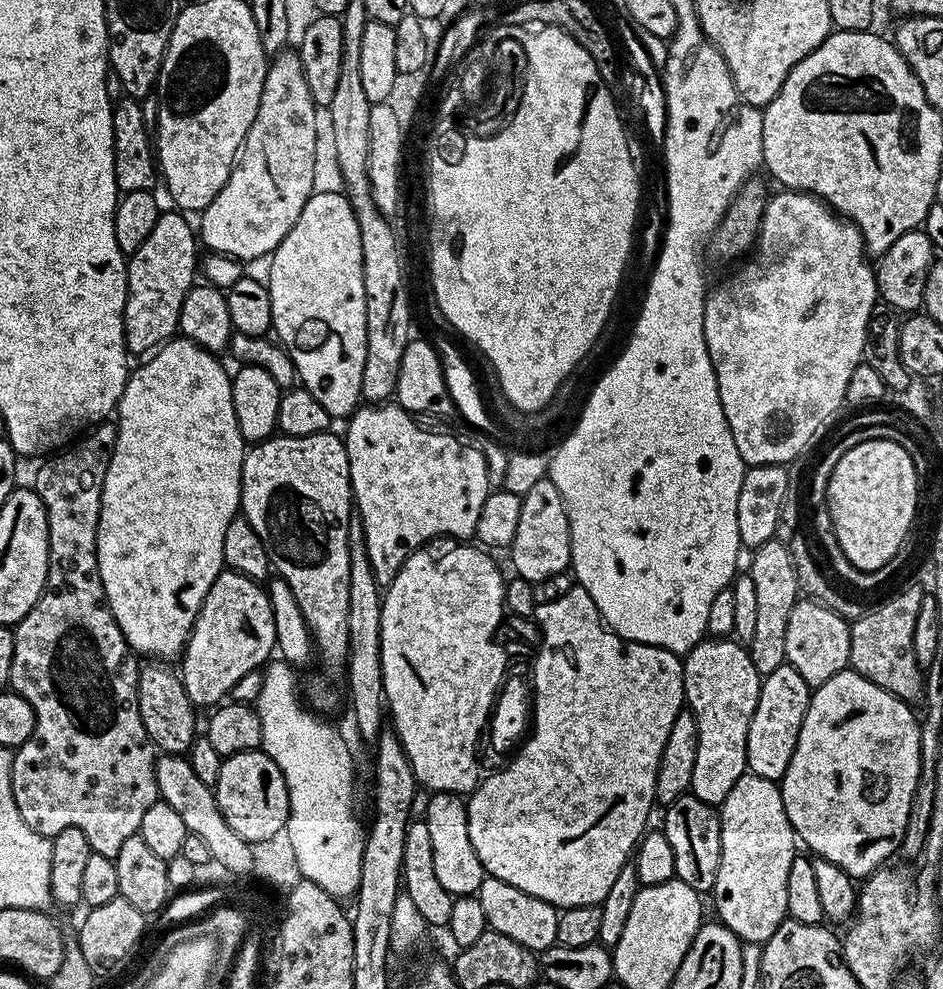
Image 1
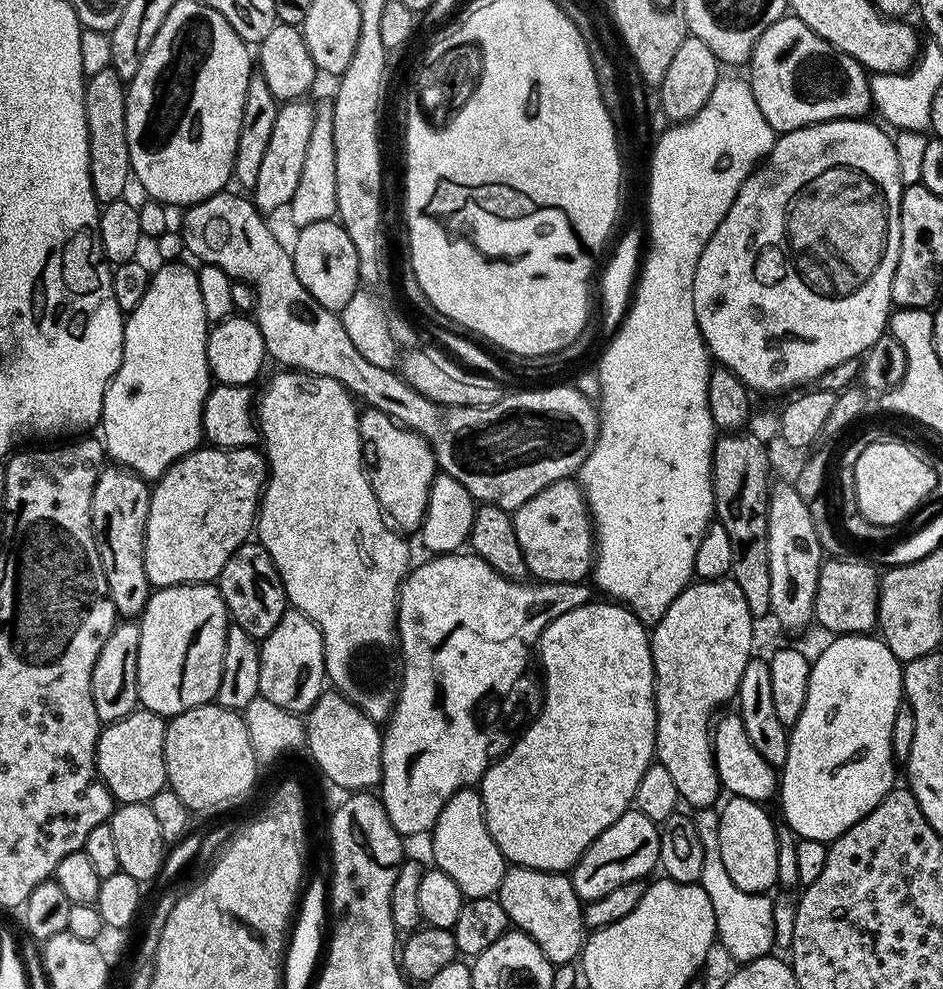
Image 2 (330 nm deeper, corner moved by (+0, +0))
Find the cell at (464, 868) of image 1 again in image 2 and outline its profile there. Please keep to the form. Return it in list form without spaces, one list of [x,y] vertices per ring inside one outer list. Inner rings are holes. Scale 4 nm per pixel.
[[[475,787],[459,788],[448,799],[438,814],[436,825],[430,830],[431,836],[435,867],[454,878],[454,883],[465,898],[477,900],[483,896],[495,897],[506,871],[506,861],[494,838],[490,838],[484,803]]]

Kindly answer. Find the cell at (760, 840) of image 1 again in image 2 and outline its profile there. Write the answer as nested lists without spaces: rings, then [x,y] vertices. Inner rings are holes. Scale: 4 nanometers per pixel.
[[[732,796],[719,809],[722,861],[730,874],[730,879],[739,890],[753,893],[767,893],[778,884],[778,844],[777,825],[772,824],[763,803]]]

